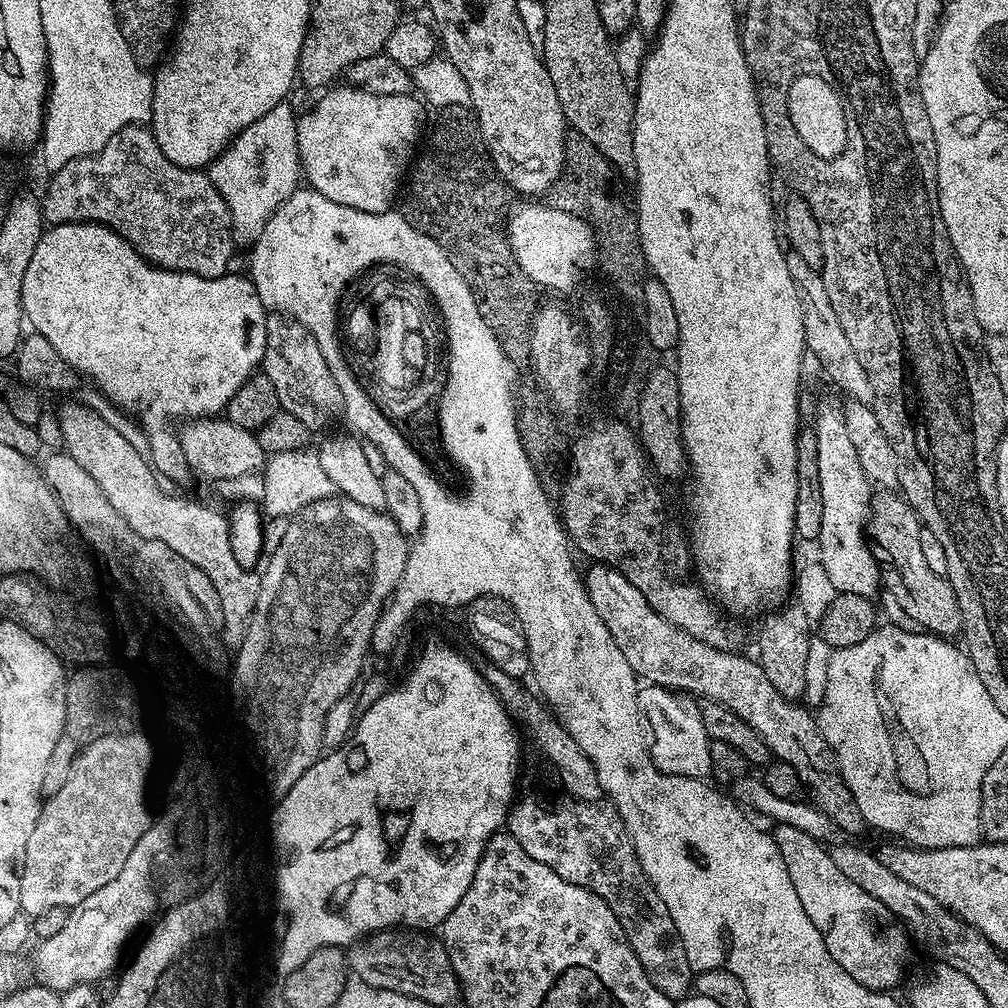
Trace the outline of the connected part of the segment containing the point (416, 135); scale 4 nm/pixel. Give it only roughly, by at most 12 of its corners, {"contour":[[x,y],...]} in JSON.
{"contour":[[332,86],[297,119],[303,179],[393,211],[415,95]]}

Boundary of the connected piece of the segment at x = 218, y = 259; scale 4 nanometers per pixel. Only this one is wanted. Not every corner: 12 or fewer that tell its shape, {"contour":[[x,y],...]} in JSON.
{"contour":[[139,124],[48,181],[49,225],[112,228],[159,268],[223,276],[232,215]]}

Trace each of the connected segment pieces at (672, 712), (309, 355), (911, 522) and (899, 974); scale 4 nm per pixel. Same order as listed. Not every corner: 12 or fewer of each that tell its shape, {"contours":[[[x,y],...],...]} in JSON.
{"contours":[[[671,688],[638,694],[656,768],[713,775],[699,707]],[[269,315],[262,372],[308,428],[344,412],[314,334]],[[873,495],[866,536],[883,587],[917,629],[962,628],[948,577],[926,566],[919,516]],[[772,837],[830,958],[876,992],[904,976],[905,925],[821,841]]]}

